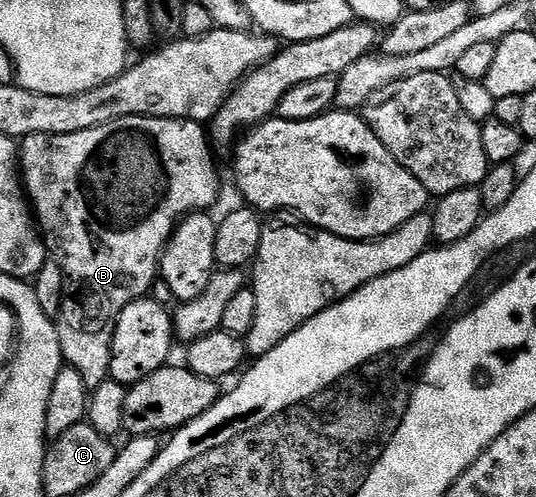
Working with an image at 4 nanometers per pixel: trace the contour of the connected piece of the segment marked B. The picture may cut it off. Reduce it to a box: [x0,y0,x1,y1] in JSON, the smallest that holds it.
[17,116,219,391]

